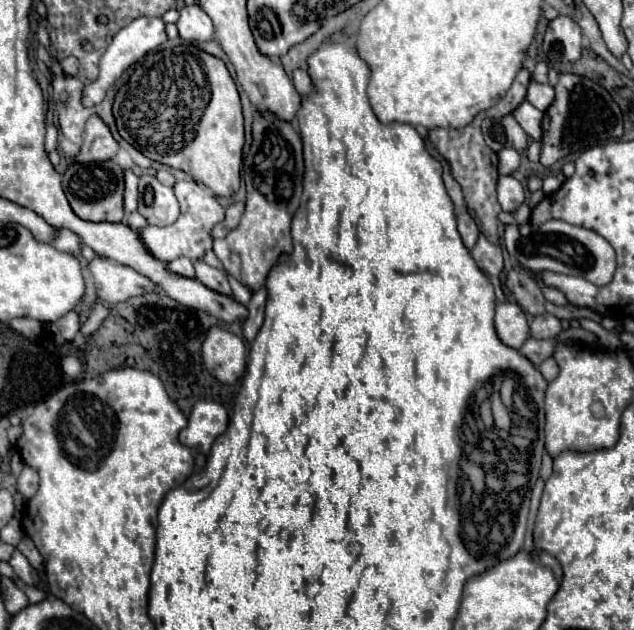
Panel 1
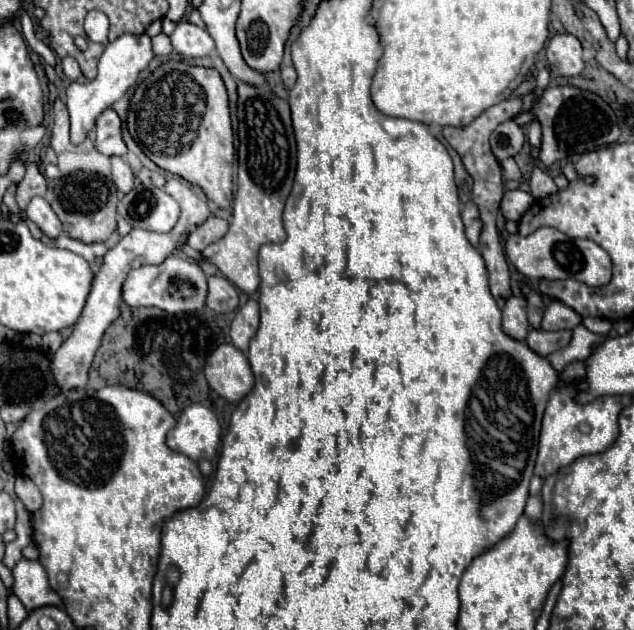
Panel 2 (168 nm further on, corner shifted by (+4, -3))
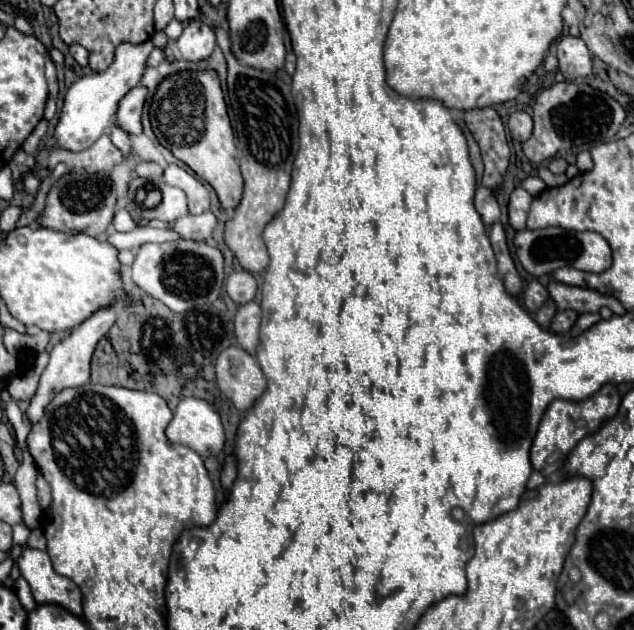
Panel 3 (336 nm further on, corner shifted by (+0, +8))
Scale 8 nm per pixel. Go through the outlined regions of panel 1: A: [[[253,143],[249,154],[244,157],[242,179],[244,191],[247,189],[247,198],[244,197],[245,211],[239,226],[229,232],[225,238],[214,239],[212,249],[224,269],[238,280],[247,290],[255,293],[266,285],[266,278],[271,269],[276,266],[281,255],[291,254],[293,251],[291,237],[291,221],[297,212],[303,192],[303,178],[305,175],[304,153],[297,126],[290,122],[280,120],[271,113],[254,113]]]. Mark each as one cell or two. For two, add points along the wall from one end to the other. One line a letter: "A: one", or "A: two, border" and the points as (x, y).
A: one

